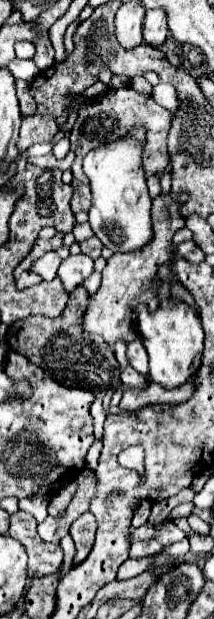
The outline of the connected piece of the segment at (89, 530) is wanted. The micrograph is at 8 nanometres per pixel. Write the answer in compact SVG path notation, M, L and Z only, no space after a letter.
M90 512L82 514L70 528L70 534L74 538L74 544L76 544L76 558L74 558L74 564L80 564L88 554L90 554L90 548L94 544L94 534L96 534L96 520Z

